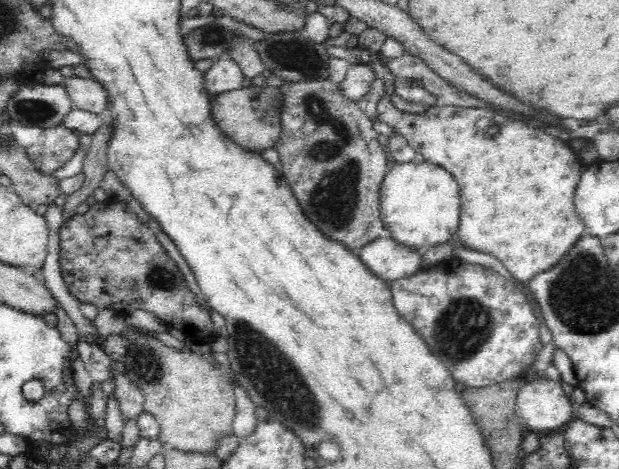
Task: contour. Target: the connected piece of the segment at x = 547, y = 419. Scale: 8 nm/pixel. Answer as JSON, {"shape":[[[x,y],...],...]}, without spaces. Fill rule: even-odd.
{"shape":[[[540,375],[534,382],[524,383],[518,392],[516,400],[517,415],[524,422],[524,426],[540,432],[548,430],[562,431],[572,421],[572,408],[570,397],[563,391],[560,382],[552,381]]]}

